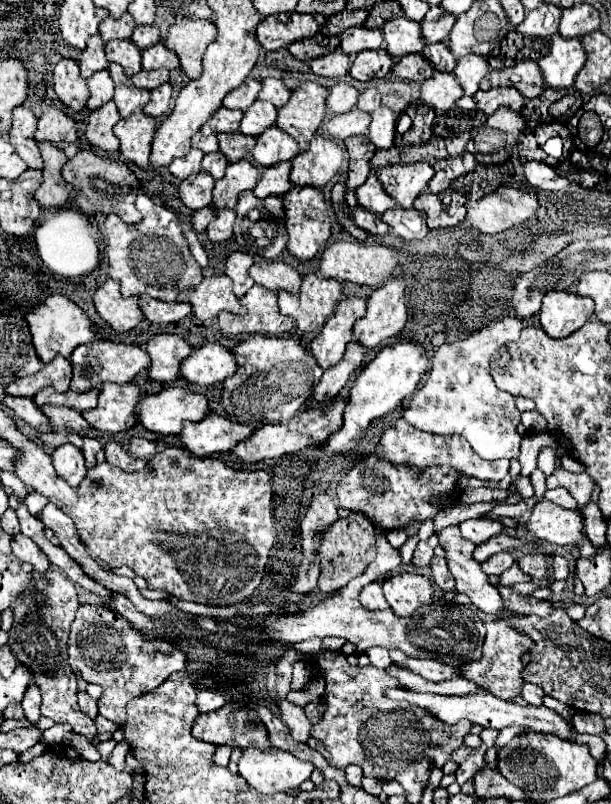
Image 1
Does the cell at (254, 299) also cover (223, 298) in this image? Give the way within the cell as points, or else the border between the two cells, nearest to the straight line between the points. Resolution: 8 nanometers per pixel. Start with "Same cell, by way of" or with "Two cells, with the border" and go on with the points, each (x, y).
Two cells, with the border (215, 320), (215, 318), (221, 312), (224, 311), (235, 313), (238, 317), (244, 316), (244, 313), (247, 313), (247, 309), (241, 304), (240, 297)

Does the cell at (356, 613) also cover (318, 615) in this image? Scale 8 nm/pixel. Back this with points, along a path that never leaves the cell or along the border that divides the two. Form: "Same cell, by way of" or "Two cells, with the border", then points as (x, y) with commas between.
Same cell, by way of (337, 615)

